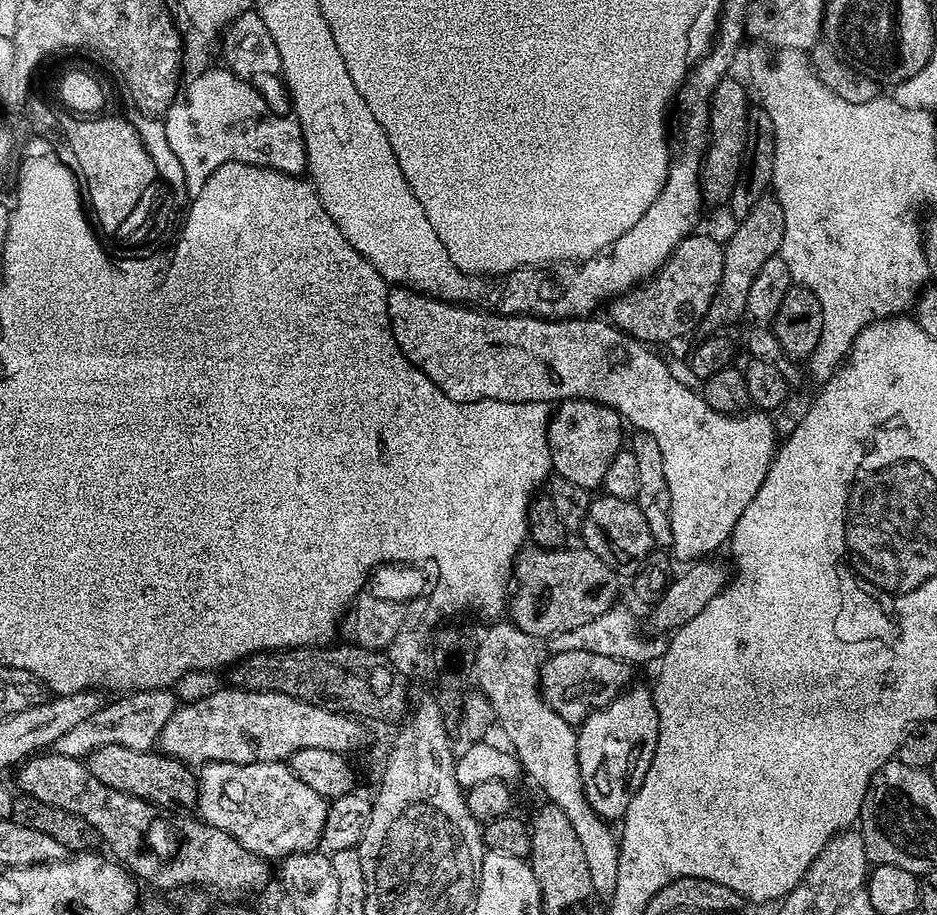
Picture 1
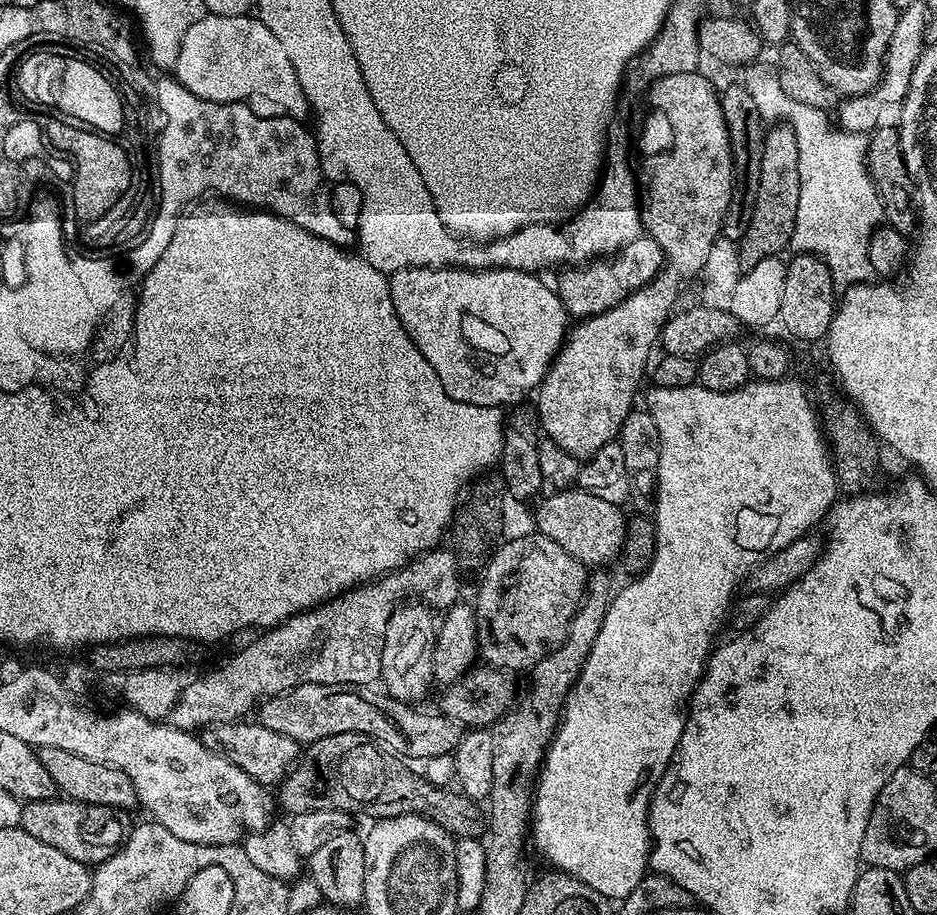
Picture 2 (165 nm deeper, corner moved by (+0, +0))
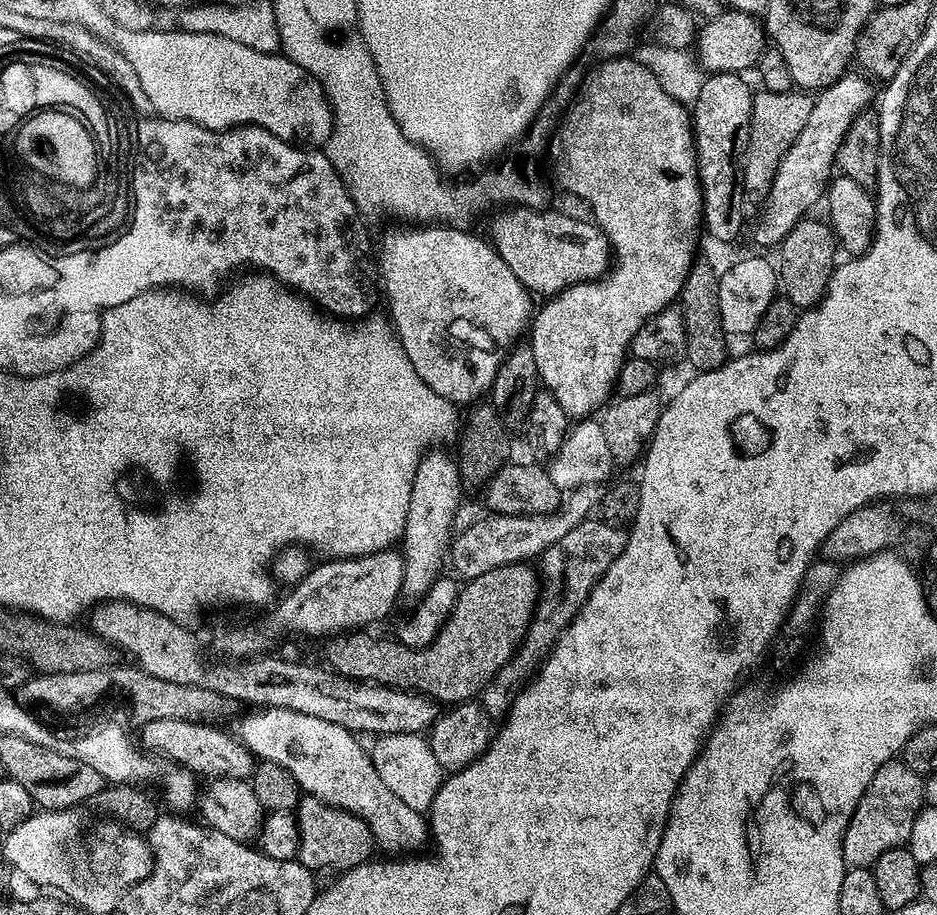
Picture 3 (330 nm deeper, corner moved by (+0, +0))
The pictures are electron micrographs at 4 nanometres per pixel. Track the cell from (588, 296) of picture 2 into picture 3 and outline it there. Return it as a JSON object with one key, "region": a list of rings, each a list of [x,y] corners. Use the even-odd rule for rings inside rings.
{"region":[[[508,206],[492,220],[492,247],[510,266],[510,274],[540,298],[551,298],[587,280],[599,280],[613,261],[606,234],[596,223],[552,211]]]}

